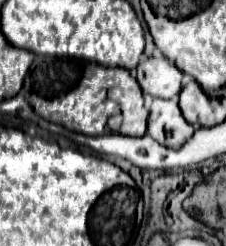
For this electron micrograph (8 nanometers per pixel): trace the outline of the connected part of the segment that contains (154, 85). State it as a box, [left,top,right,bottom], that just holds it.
[138,57,184,99]

